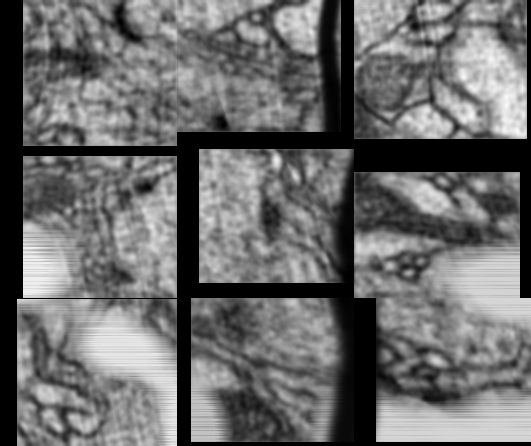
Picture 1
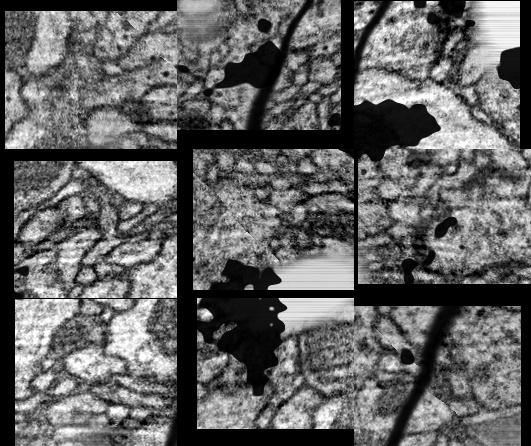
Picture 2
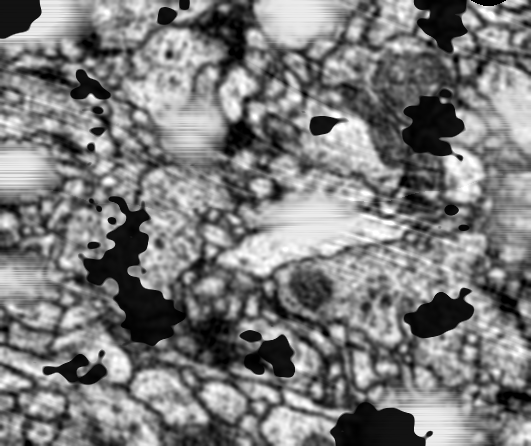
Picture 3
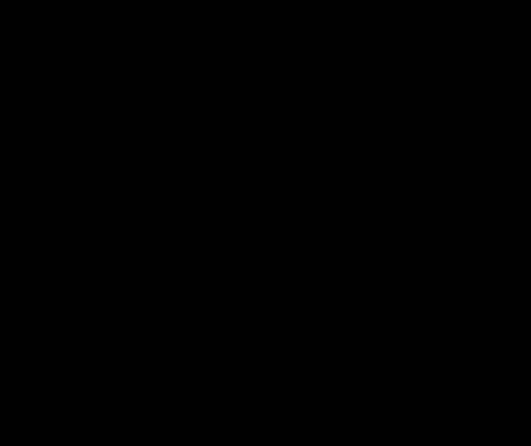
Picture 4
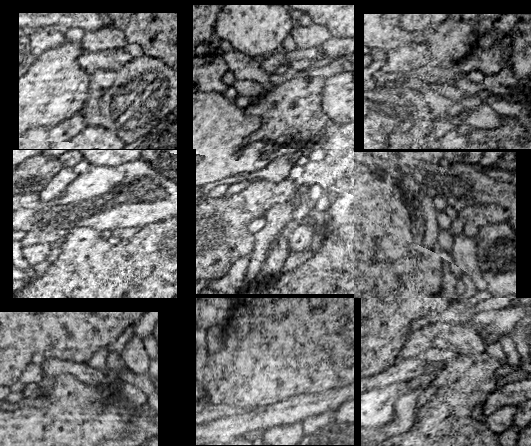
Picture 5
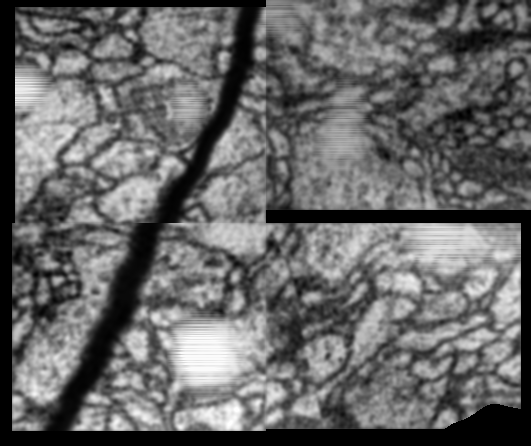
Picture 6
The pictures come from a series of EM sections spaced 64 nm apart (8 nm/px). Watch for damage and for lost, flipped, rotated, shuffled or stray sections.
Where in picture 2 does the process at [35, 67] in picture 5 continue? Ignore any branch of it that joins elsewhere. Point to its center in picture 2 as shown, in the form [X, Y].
[32, 308]

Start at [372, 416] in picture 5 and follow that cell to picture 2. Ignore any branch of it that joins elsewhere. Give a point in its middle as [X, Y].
[155, 284]

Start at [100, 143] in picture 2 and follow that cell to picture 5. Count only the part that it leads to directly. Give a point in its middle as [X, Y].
[501, 420]

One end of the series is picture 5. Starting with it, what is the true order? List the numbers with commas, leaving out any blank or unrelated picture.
5, 1, 6, 3, 2

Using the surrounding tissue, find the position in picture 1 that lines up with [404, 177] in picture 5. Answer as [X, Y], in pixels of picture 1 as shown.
[117, 185]

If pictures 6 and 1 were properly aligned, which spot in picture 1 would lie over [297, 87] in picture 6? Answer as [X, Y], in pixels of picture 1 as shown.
[210, 109]

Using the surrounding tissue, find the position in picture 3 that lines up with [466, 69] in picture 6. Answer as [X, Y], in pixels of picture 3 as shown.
[61, 102]

